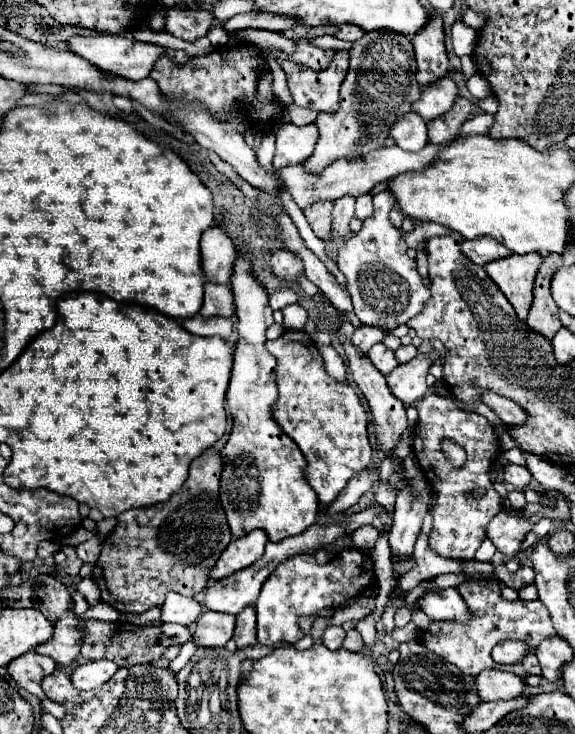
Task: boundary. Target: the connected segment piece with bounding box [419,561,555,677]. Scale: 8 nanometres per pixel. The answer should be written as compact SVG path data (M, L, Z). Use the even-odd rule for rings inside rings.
M467 561L463 565L463 573L467 575L475 575L475 573L483 573L489 575L491 581L487 585L479 585L477 581L469 579L465 583L461 583L457 589L463 595L463 599L467 601L469 609L475 611L475 617L471 623L461 625L461 623L433 623L429 627L429 635L435 637L423 637L423 633L419 635L419 643L425 645L429 651L437 653L439 657L443 657L445 661L457 665L463 673L467 675L479 675L483 669L487 667L495 667L495 669L503 669L503 671L513 671L519 677L525 677L527 673L533 675L541 675L539 669L539 661L535 655L537 645L545 639L555 635L555 627L551 623L551 617L547 615L547 607L543 607L543 603L537 601L505 601L499 593L499 585L497 585L497 577L493 575L493 565L491 563L479 563L479 561ZM501 641L523 641L529 647L529 653L525 655L523 661L513 663L513 665L501 665L495 663L491 657L491 649L501 643Z

